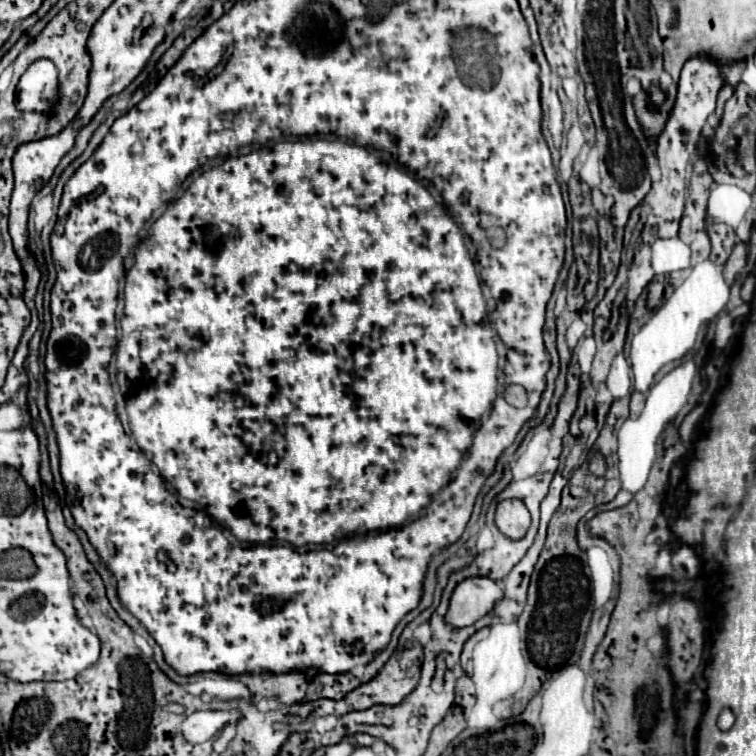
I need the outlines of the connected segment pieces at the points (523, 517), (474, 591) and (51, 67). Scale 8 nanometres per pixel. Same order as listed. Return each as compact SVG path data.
M505 499L497 505L495 523L499 531L509 539L521 539L531 525L531 515L527 513L527 507L523 505L523 501Z
M467 577L453 589L445 623L453 629L473 625L487 615L501 597L503 591L489 577Z
M39 59L21 76L17 88L17 109L37 113L55 113L55 101L59 101L58 69L49 59Z

